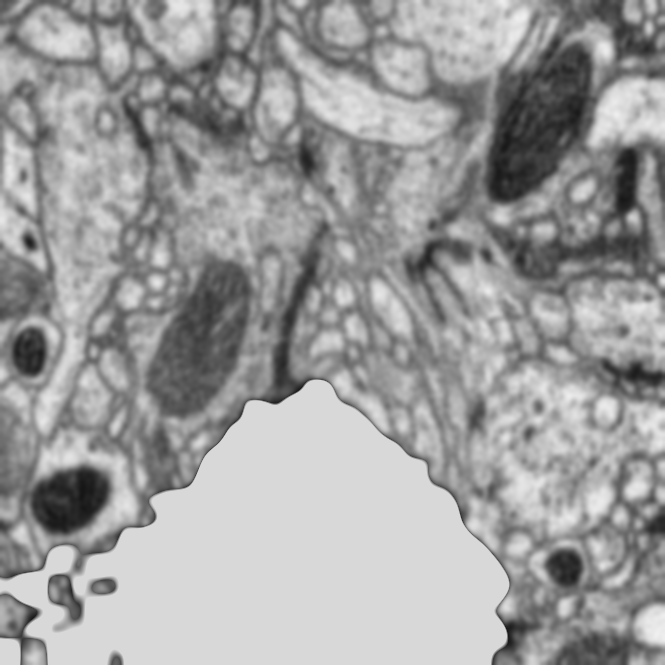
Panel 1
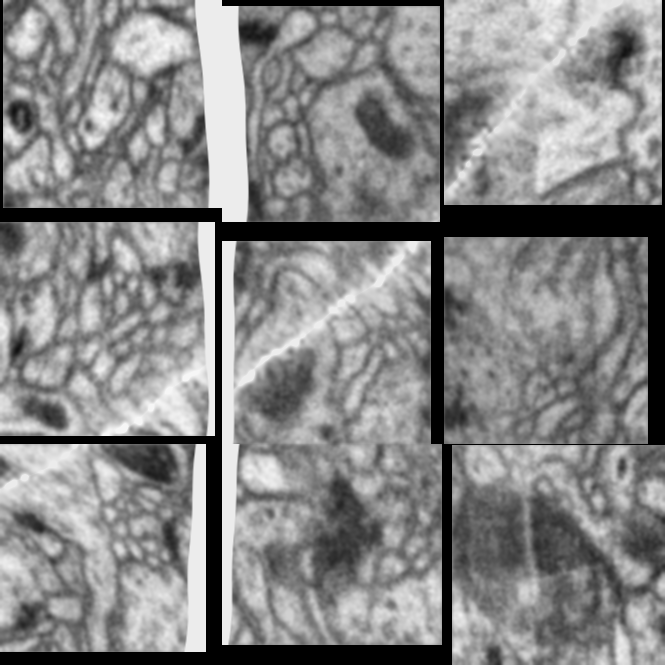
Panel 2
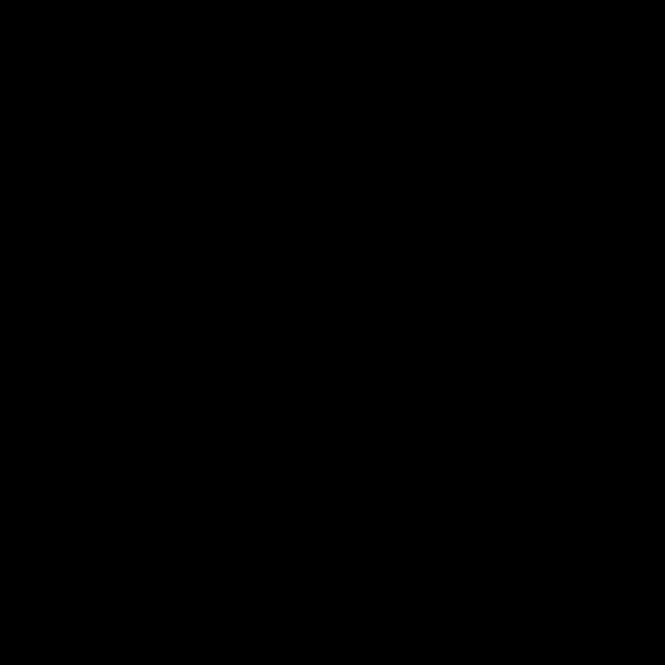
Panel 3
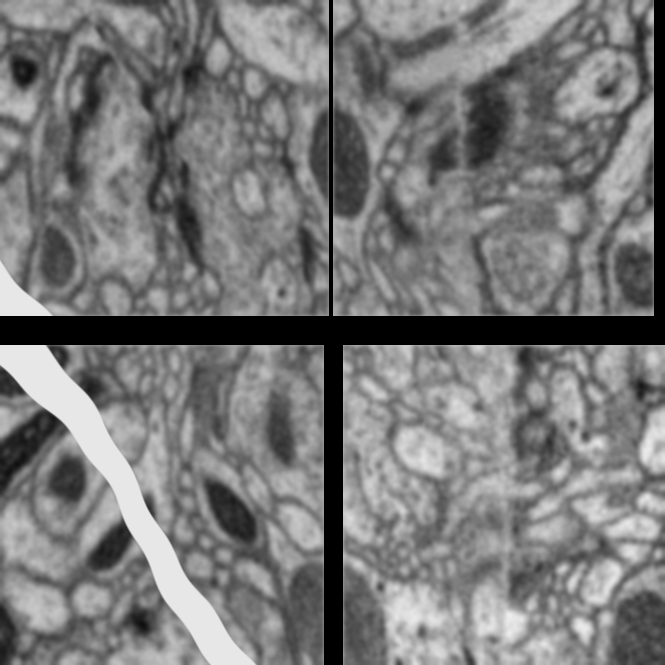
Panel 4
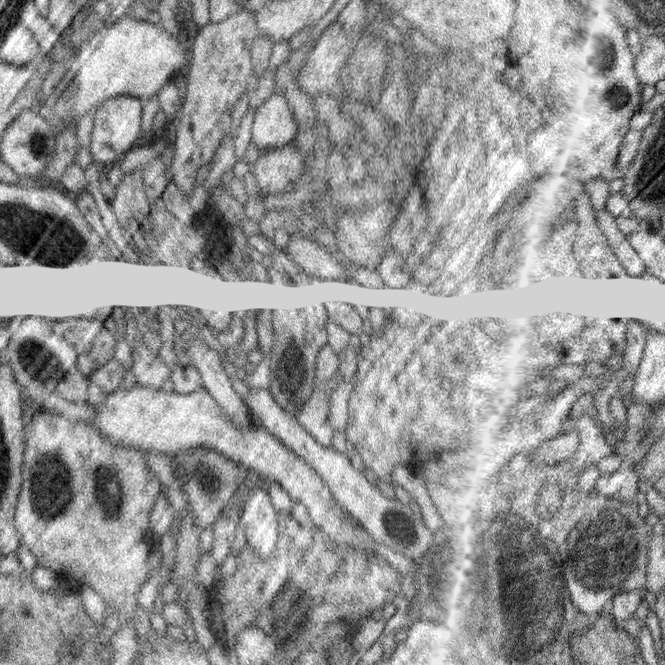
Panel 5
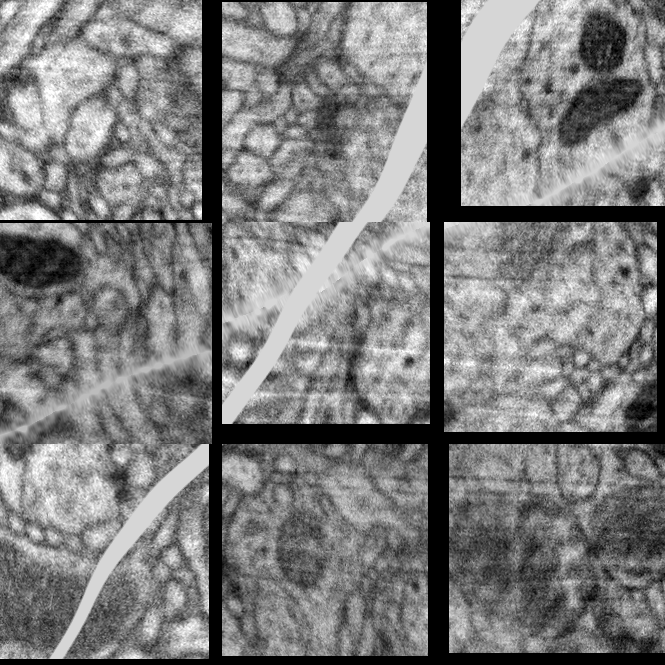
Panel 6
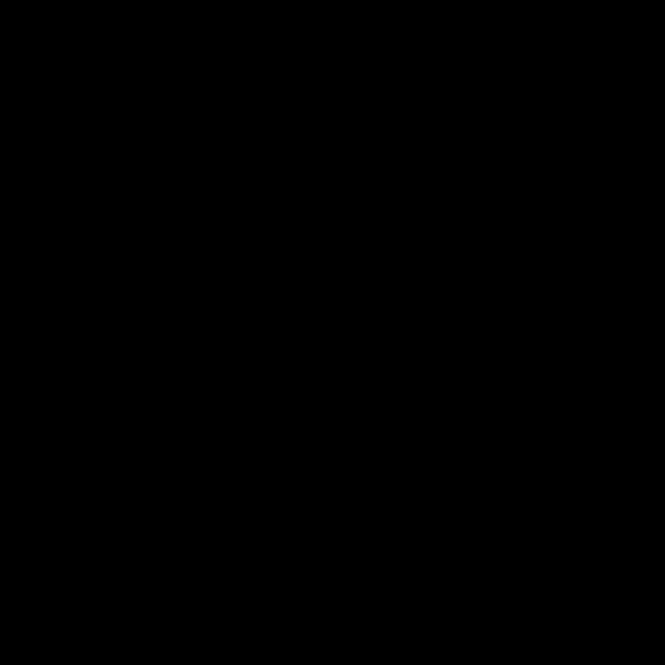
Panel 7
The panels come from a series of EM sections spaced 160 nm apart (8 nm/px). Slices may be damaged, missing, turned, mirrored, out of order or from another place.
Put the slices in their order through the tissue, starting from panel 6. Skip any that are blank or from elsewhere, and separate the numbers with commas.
6, 5, 2, 4, 1

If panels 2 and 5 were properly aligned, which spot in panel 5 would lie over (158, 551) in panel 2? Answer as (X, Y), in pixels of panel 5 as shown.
(187, 611)

